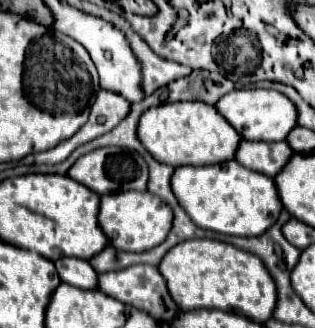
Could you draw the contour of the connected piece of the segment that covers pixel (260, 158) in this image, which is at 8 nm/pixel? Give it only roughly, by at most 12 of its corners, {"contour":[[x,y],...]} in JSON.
{"contour":[[243,140],[235,160],[277,176],[293,154],[287,142]]}

